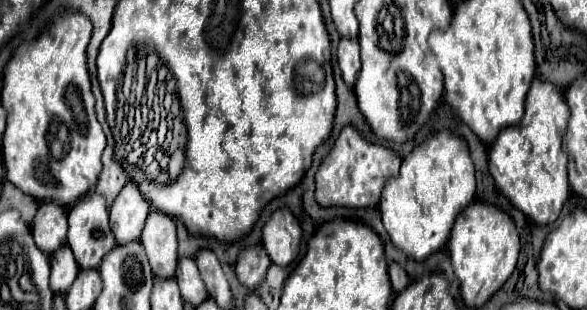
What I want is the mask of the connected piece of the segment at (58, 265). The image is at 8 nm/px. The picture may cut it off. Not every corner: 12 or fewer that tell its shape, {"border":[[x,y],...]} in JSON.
{"border":[[69,245],[51,255],[51,291],[67,293],[79,273]]}

